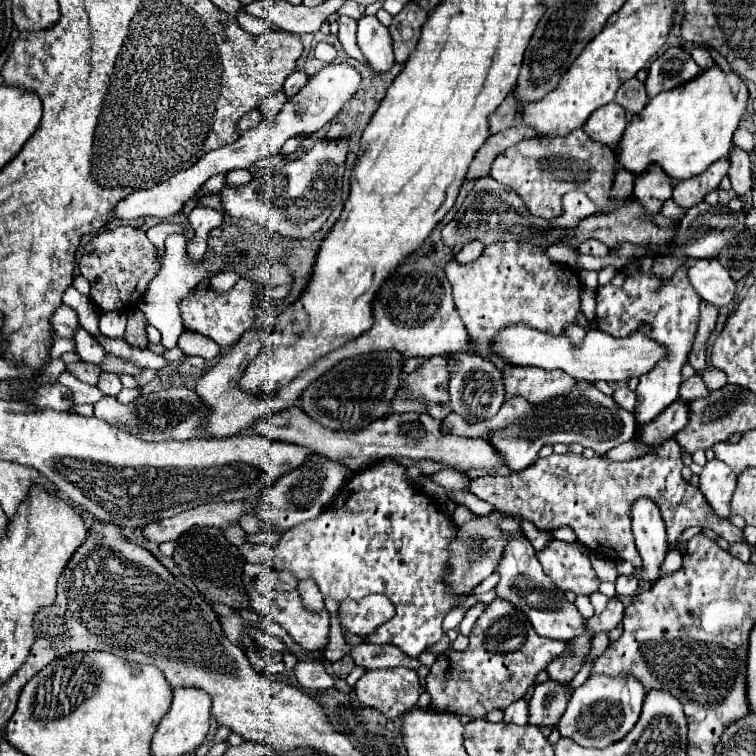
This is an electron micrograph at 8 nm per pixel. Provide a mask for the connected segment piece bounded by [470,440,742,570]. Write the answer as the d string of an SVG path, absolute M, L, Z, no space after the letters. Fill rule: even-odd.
M666 440L654 454L646 454L632 462L616 464L606 464L606 460L598 456L586 460L584 456L576 454L552 454L548 458L538 458L532 466L528 466L528 470L524 470L524 474L486 474L474 478L470 484L470 492L504 514L520 514L524 520L534 522L540 530L556 530L560 526L570 526L574 528L578 542L586 548L602 552L610 560L626 560L636 570L640 570L642 558L634 546L630 530L630 506L632 500L638 496L650 496L660 506L670 544L676 544L682 530L690 526L714 530L730 544L742 540L742 530L732 526L726 518L716 516L710 510L702 492L690 482L686 482L680 476L680 470L682 450L676 440ZM590 496L592 500L596 500L596 514L592 516L592 520L584 514L584 498L590 500Z

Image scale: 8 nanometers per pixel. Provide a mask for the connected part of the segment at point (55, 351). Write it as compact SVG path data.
M59 336L54 337L54 344L52 350L50 351L50 358L58 358L66 352L75 350L76 341L75 340L66 340L65 338L59 339Z

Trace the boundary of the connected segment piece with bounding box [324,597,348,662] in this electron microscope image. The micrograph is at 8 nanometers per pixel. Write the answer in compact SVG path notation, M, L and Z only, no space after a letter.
M324 597L326 609L330 613L330 633L326 650L324 650L325 659L330 662L340 660L348 652L348 644L344 642L343 632L340 626L339 616L337 614L338 604L332 598Z

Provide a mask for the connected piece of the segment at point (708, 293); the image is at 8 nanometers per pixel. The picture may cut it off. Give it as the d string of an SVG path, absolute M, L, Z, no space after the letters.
M700 258L688 268L688 280L702 300L714 306L728 306L734 298L734 280L714 258Z

